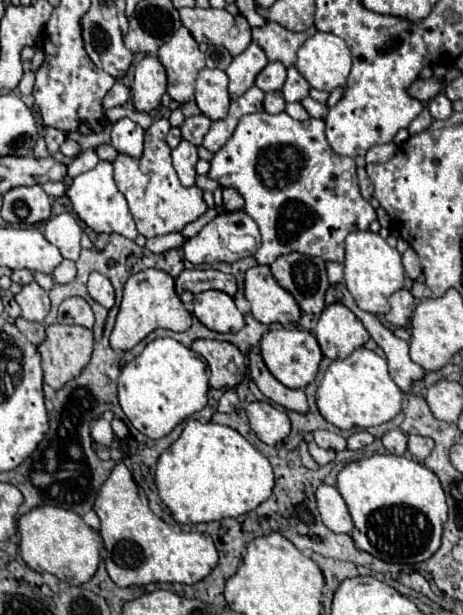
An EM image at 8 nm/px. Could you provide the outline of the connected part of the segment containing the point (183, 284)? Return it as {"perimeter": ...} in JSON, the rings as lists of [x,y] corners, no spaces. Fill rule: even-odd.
{"perimeter":[[[199,268],[185,270],[175,280],[175,286],[177,286],[179,294],[183,290],[199,294],[199,292],[205,292],[209,288],[223,290],[229,296],[235,296],[235,292],[237,292],[237,284],[235,284],[235,278],[231,274],[223,274],[223,272],[211,270],[211,268],[209,270],[199,270]]]}

